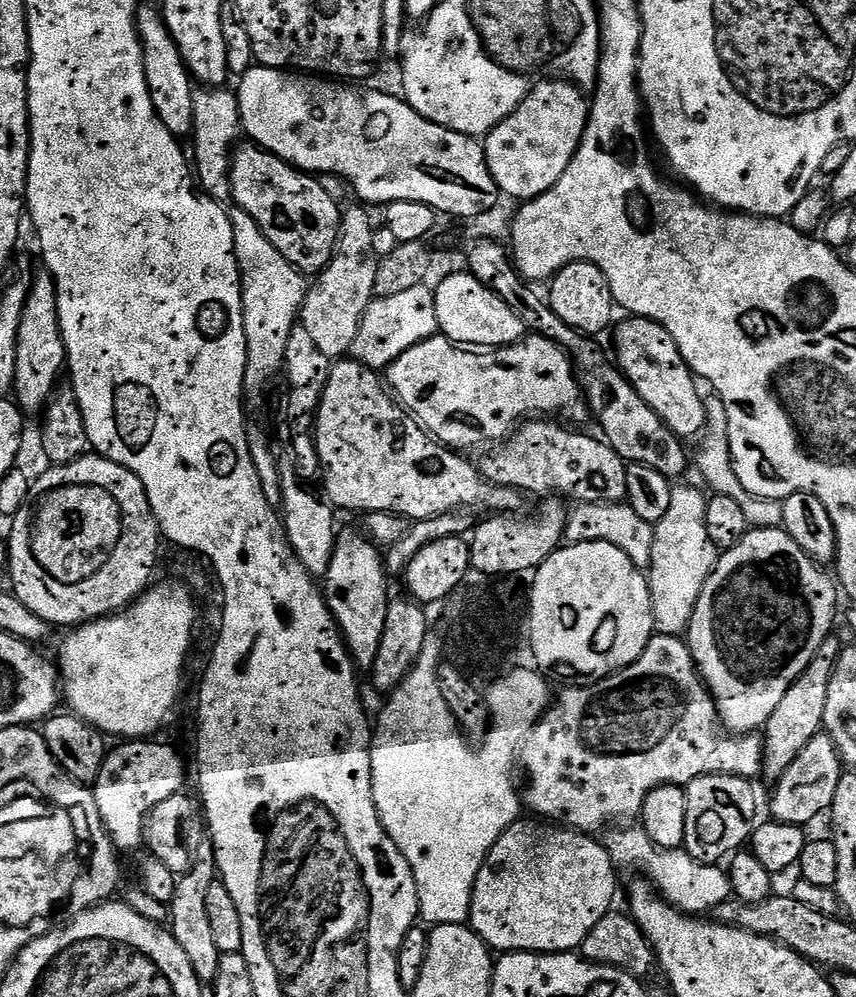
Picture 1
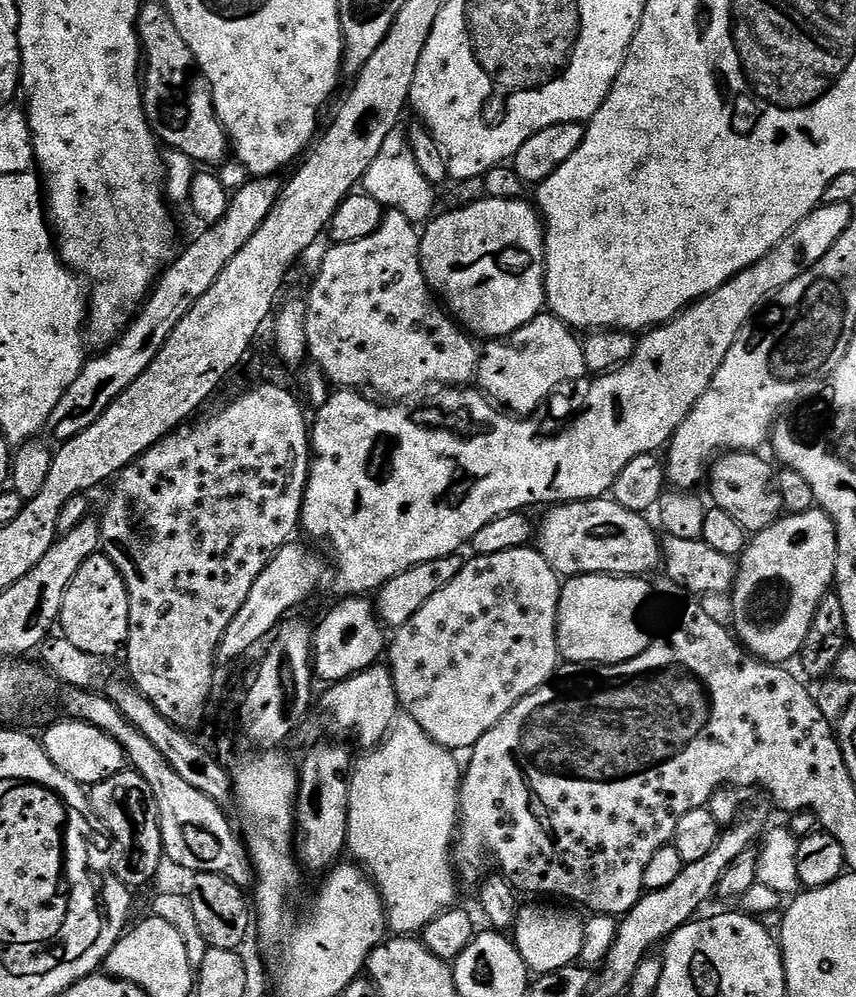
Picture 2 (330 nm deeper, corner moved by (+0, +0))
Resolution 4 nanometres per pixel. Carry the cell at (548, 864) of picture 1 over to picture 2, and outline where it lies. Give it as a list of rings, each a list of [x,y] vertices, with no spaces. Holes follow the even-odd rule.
[[[525,903],[516,916],[514,943],[533,973],[543,974],[571,968],[581,959],[585,917],[579,911],[567,912],[564,908],[551,908],[551,903]]]

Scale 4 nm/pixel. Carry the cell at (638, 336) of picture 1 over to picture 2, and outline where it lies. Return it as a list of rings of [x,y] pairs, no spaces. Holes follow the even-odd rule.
[[[755,451],[725,452],[711,461],[706,472],[706,484],[712,487],[711,503],[726,510],[744,531],[755,534],[766,530],[782,515],[780,493],[774,487],[774,468]]]

